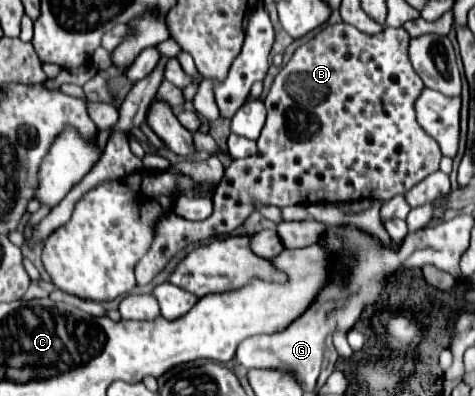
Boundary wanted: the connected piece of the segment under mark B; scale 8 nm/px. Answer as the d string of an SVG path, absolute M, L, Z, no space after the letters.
M342 21L324 27L314 39L300 45L292 59L274 77L264 99L268 117L258 137L258 155L234 159L230 167L226 167L216 195L212 197L214 213L208 219L188 221L170 211L156 221L150 251L146 251L136 265L138 285L152 281L166 261L188 243L232 233L254 211L254 199L276 207L298 203L352 203L362 197L388 201L434 173L442 153L438 143L416 121L414 99L422 93L424 83L408 61L408 41L410 35L402 27L386 27L382 33L368 35Z

